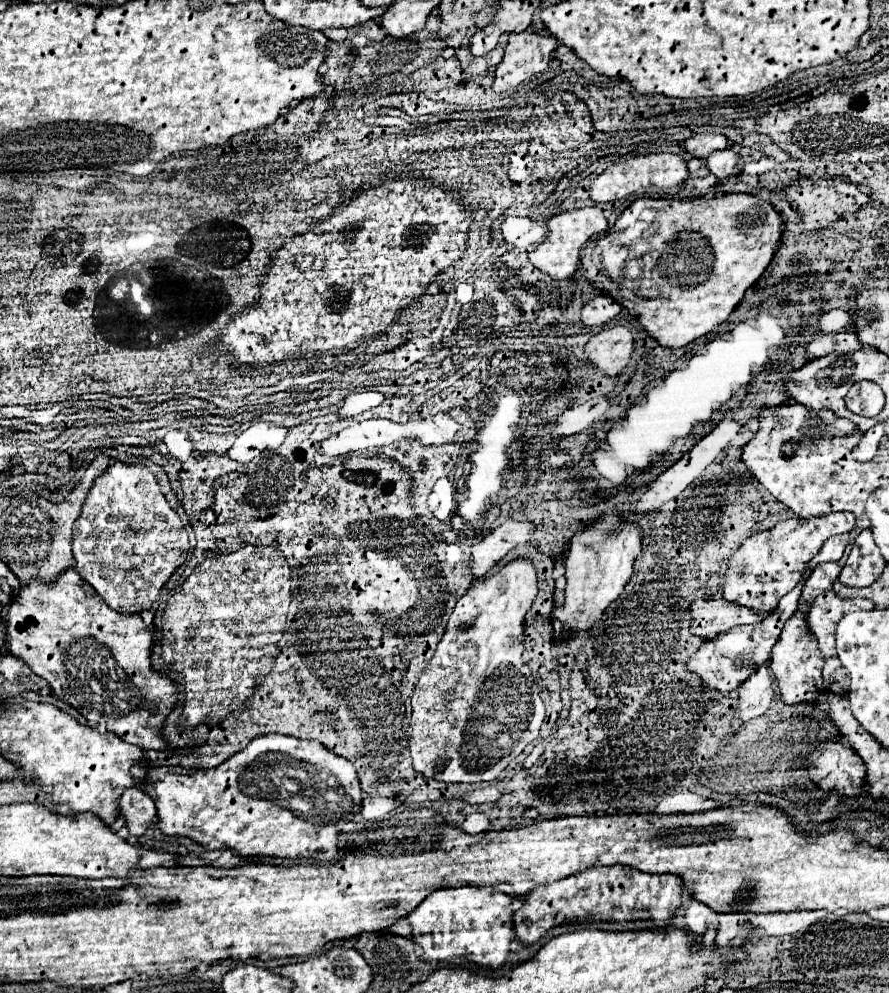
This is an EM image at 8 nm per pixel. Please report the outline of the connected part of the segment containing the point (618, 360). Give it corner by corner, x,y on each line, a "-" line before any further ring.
614,325
596,333
586,343
584,353
604,375
618,375
634,353
634,335
628,327

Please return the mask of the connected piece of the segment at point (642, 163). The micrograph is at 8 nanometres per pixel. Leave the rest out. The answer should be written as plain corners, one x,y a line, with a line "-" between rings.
650,153
650,155
642,155
642,157
632,157
624,163
612,165
608,167
604,173
600,173
590,189
590,199
596,203
602,201
616,201
622,199
630,193
636,193
642,187
648,185
656,185
656,187
676,187
680,185
684,179
688,177
688,167
686,161
676,155
676,153

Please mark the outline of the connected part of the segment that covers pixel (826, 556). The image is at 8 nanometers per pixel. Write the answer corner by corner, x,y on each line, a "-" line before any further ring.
842,533
842,535
834,535
830,537
822,549
816,553
816,557
806,565
806,573
812,573
812,569
824,561
838,561
846,549
846,543
848,543
848,533

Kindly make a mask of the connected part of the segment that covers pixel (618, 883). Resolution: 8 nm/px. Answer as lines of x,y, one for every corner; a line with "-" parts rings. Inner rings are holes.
628,865
592,867
568,879
552,885
532,889
522,901
522,907
514,913
514,933
524,945
536,943
548,929
570,923
574,919
602,919
602,921
636,921
650,919
656,927
664,927
674,917
682,895
682,881
670,873
644,873
-
646,909
656,909
654,915
636,915

